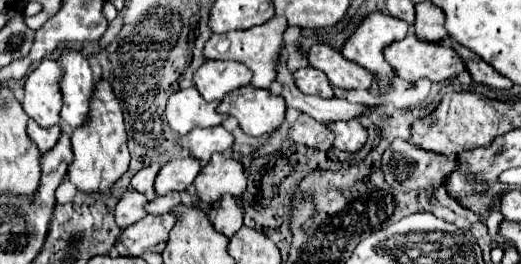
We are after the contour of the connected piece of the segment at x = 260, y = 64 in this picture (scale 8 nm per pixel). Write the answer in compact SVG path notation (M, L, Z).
M273 17L271 21L257 25L255 29L245 31L233 31L225 35L211 35L211 39L205 45L205 57L207 59L223 59L223 61L239 61L247 65L253 71L253 85L261 89L271 89L271 83L277 79L277 63L279 55L283 51L283 33L287 29L285 17Z

